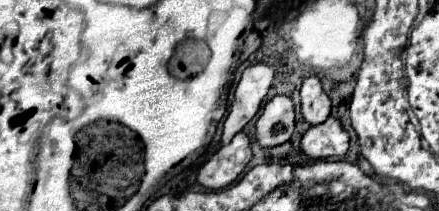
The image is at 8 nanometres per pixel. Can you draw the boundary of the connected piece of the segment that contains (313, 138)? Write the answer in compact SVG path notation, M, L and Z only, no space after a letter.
M330 116L320 126L310 126L310 130L302 136L302 152L314 160L322 158L342 158L348 152L350 136L342 128L340 120Z

